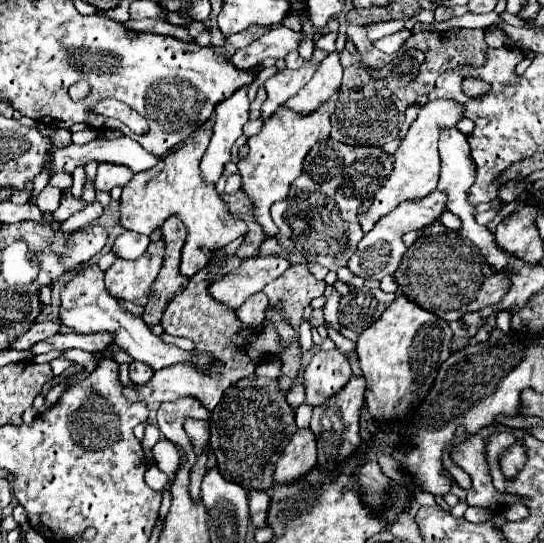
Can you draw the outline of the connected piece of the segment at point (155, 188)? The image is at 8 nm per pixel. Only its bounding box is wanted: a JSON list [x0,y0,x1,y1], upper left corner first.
[120,131,246,279]

